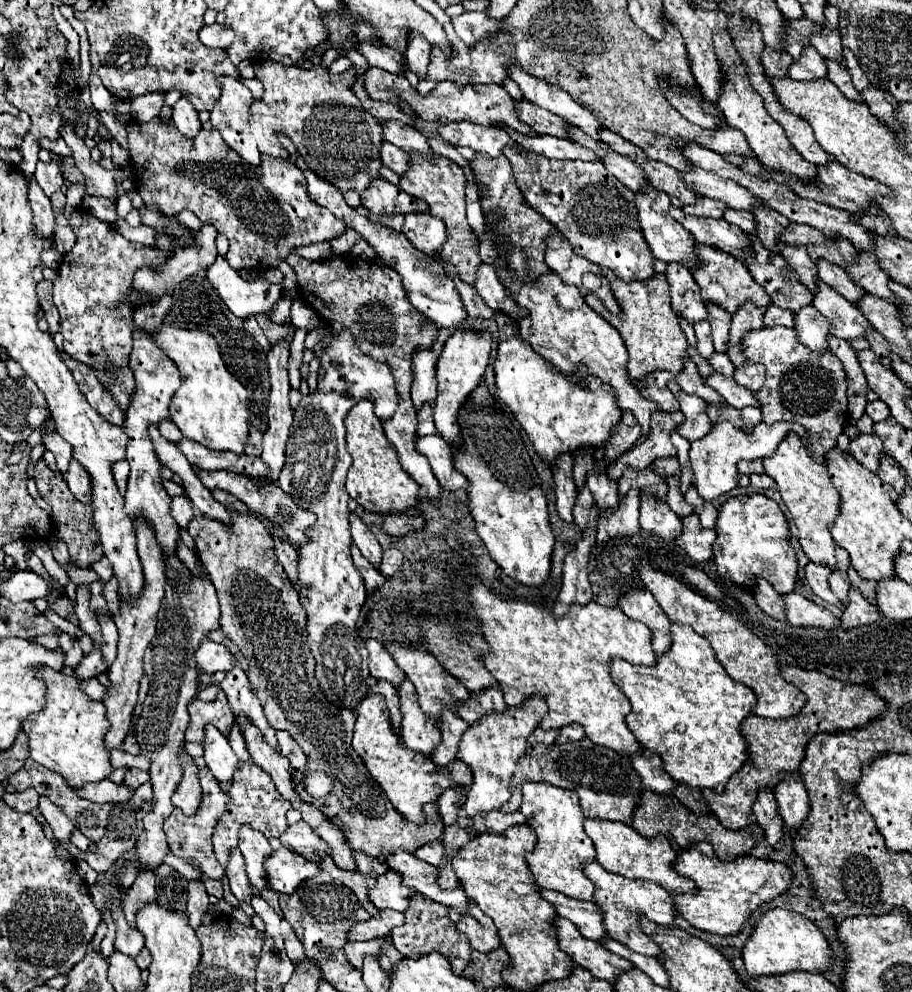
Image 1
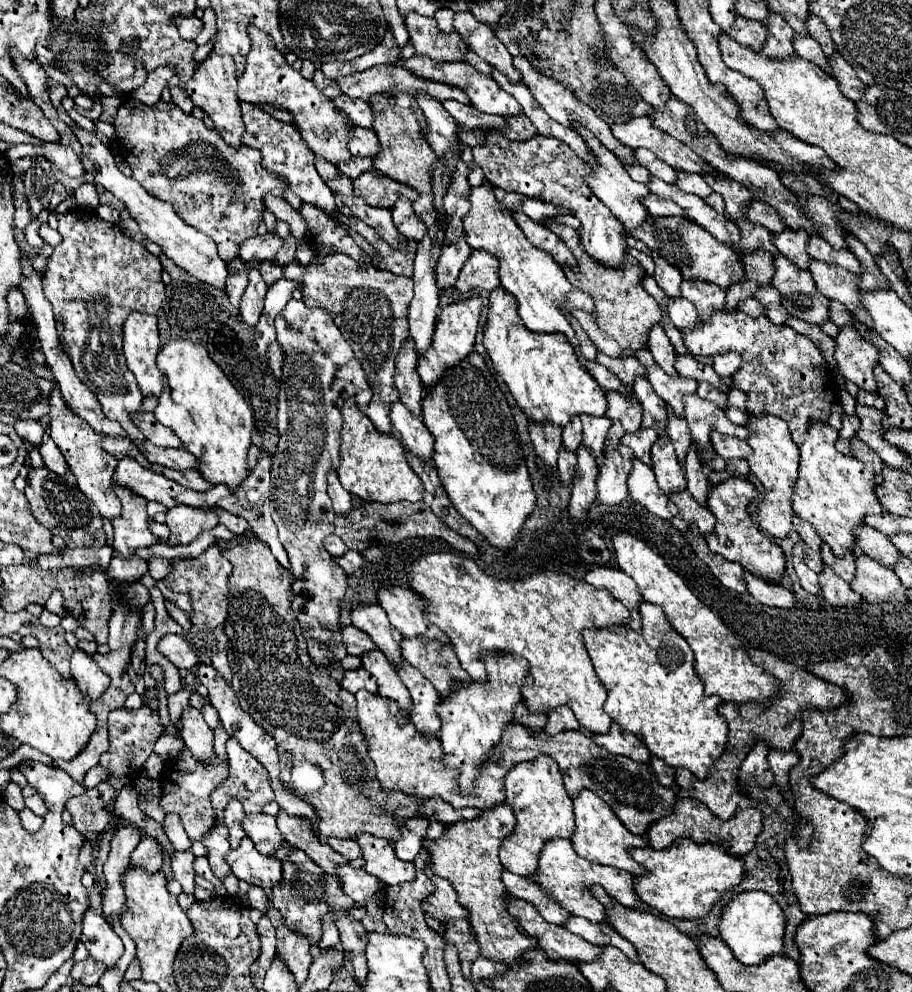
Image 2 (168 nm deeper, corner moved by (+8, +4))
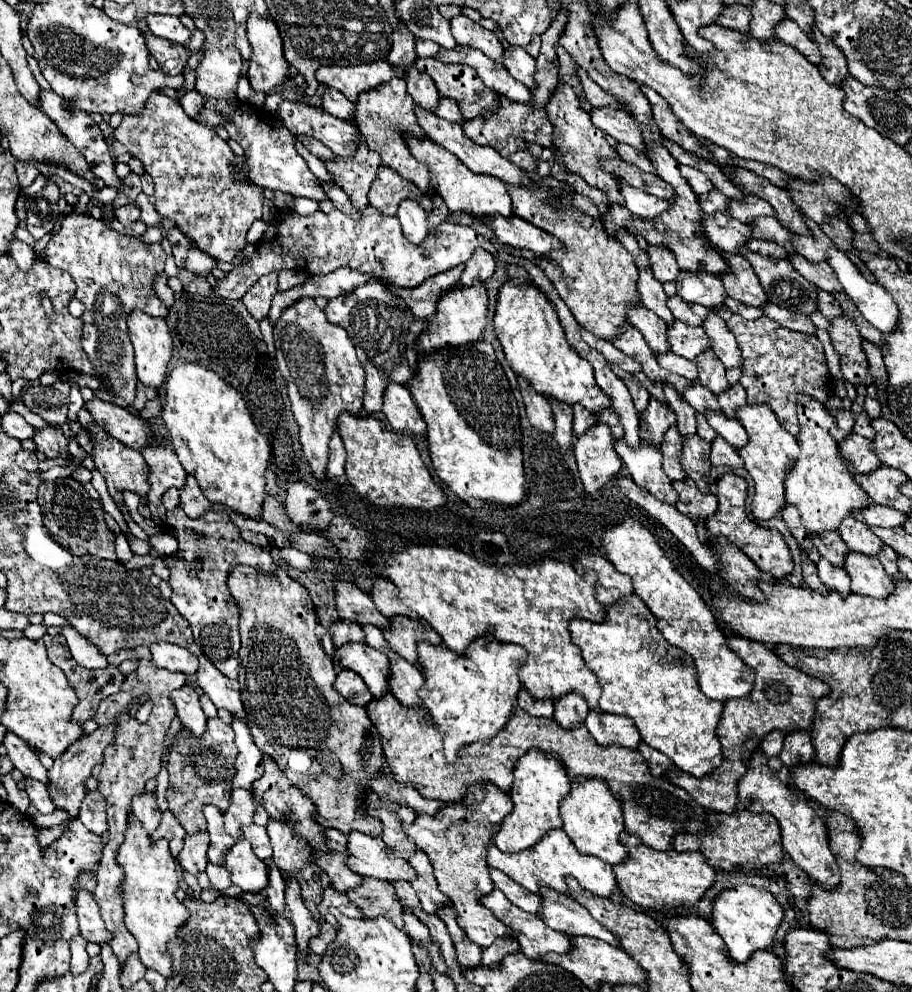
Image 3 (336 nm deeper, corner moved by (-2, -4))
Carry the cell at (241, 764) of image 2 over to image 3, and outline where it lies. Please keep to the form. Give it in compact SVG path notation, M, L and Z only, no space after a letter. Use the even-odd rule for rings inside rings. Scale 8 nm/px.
M233 719L231 723L235 731L235 745L239 749L237 761L235 761L235 779L231 781L231 789L243 787L247 791L253 791L253 781L263 775L263 753L255 747L251 733L247 725L239 719Z

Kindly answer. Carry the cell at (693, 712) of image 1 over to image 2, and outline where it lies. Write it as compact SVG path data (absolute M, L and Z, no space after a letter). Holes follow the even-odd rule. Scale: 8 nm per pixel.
M647 601L639 603L641 615L641 631L633 631L625 625L611 625L605 629L585 629L583 641L587 645L587 653L595 665L595 671L605 685L609 697L603 705L605 713L619 723L625 731L633 733L643 745L663 759L669 767L689 769L695 777L703 779L713 765L713 761L723 753L727 743L727 723L717 715L717 707L721 705L721 697L705 697L703 683L693 671L693 651L685 643L685 639L675 633L661 607L651 605Z

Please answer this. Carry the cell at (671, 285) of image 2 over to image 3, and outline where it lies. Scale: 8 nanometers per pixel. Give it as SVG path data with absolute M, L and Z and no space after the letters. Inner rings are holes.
M651 247L647 249L647 255L651 259L651 269L657 281L677 281L679 267L675 263L675 255L663 247Z

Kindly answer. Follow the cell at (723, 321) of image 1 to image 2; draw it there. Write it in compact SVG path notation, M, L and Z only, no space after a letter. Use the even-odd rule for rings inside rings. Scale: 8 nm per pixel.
M683 279L681 295L695 305L701 319L707 319L709 313L725 305L725 291L703 279L689 279L689 281Z

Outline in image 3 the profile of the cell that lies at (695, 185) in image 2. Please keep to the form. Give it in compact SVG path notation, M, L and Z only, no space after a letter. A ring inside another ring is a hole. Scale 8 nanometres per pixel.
M681 165L679 169L681 169L681 175L687 179L687 183L693 187L693 191L697 195L709 195L715 189L713 183L701 171L697 171L693 167L687 167L687 165Z

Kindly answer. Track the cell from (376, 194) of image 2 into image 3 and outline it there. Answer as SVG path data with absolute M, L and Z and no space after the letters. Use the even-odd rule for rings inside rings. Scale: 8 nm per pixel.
M381 165L377 171L377 179L371 183L369 205L377 211L383 211L383 215L395 215L397 205L403 199L413 199L421 205L425 205L423 201L429 203L429 197L423 195L419 187L415 187L411 181L405 181L389 167Z

